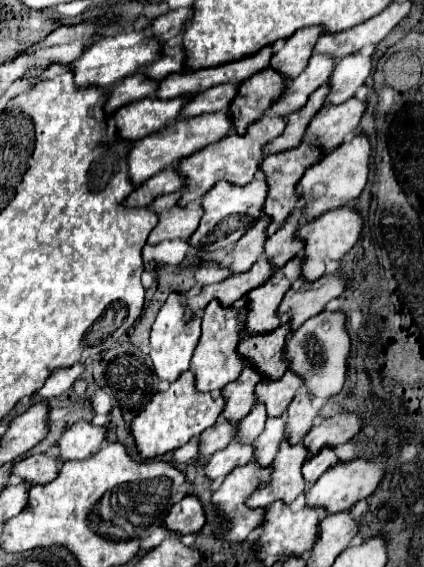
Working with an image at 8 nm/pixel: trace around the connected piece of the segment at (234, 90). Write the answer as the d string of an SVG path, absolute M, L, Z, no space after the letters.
M220 84L216 88L210 88L208 92L196 94L196 100L184 108L182 116L200 116L204 112L220 112L228 110L232 100L238 94L238 84Z

